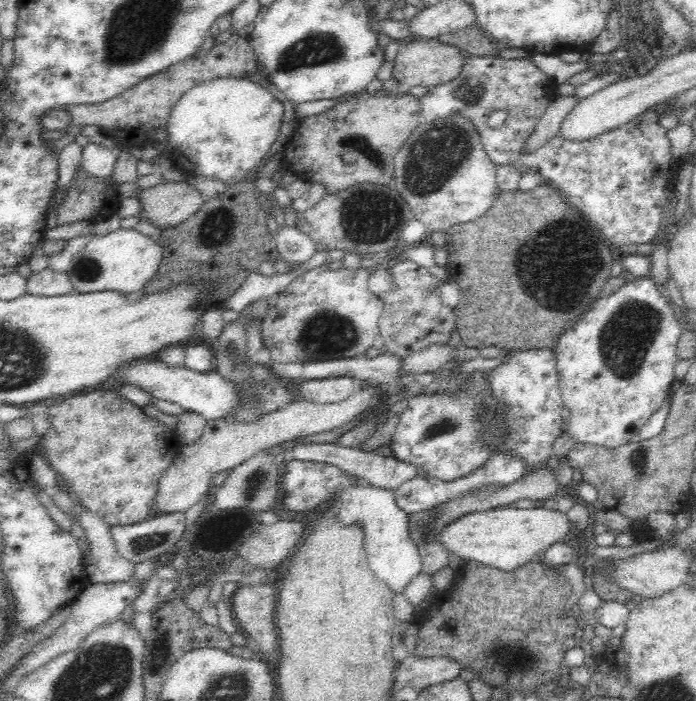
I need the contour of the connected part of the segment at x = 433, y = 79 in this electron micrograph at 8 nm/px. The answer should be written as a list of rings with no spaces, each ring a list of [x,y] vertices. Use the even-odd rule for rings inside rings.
[[[437,38],[405,41],[396,56],[392,78],[400,83],[402,89],[413,86],[425,86],[430,89],[444,82],[450,82],[461,74],[466,57],[456,47],[444,45]]]

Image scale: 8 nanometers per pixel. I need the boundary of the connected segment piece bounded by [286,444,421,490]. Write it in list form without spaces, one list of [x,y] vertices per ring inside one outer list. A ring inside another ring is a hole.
[[[298,444],[298,446],[292,448],[292,458],[290,458],[290,456],[286,456],[286,458],[308,462],[320,462],[337,466],[340,470],[343,470],[352,476],[356,476],[363,483],[369,483],[372,486],[376,486],[378,489],[394,490],[403,482],[412,480],[412,478],[421,475],[414,465],[408,462],[400,462],[394,456],[384,456],[380,453],[374,453],[374,451],[363,451],[360,447],[345,447],[340,446],[340,444]]]

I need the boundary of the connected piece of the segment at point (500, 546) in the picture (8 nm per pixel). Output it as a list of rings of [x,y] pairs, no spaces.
[[[502,506],[471,512],[452,522],[442,530],[440,543],[446,547],[448,553],[454,553],[465,562],[475,561],[490,568],[512,571],[538,560],[552,544],[562,543],[570,532],[570,526],[567,514],[555,509]]]

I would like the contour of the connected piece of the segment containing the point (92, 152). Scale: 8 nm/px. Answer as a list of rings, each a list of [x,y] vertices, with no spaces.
[[[89,142],[82,149],[81,166],[92,177],[108,180],[113,174],[117,150]]]

